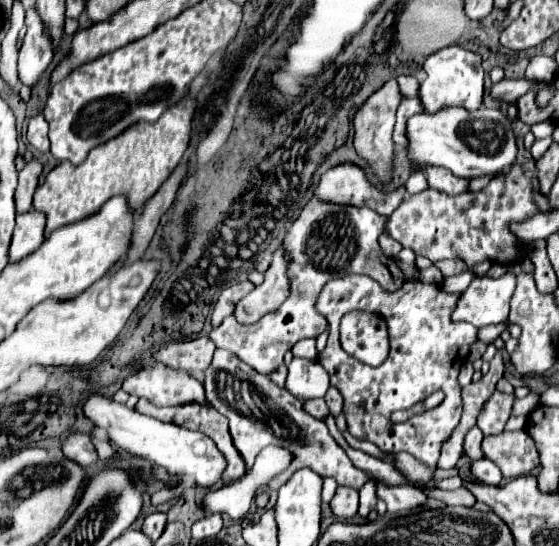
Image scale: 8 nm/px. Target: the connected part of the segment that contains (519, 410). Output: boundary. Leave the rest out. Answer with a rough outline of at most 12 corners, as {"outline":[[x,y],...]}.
{"outline":[[530,392],[516,399],[512,414],[528,416],[538,404],[540,394]]}

